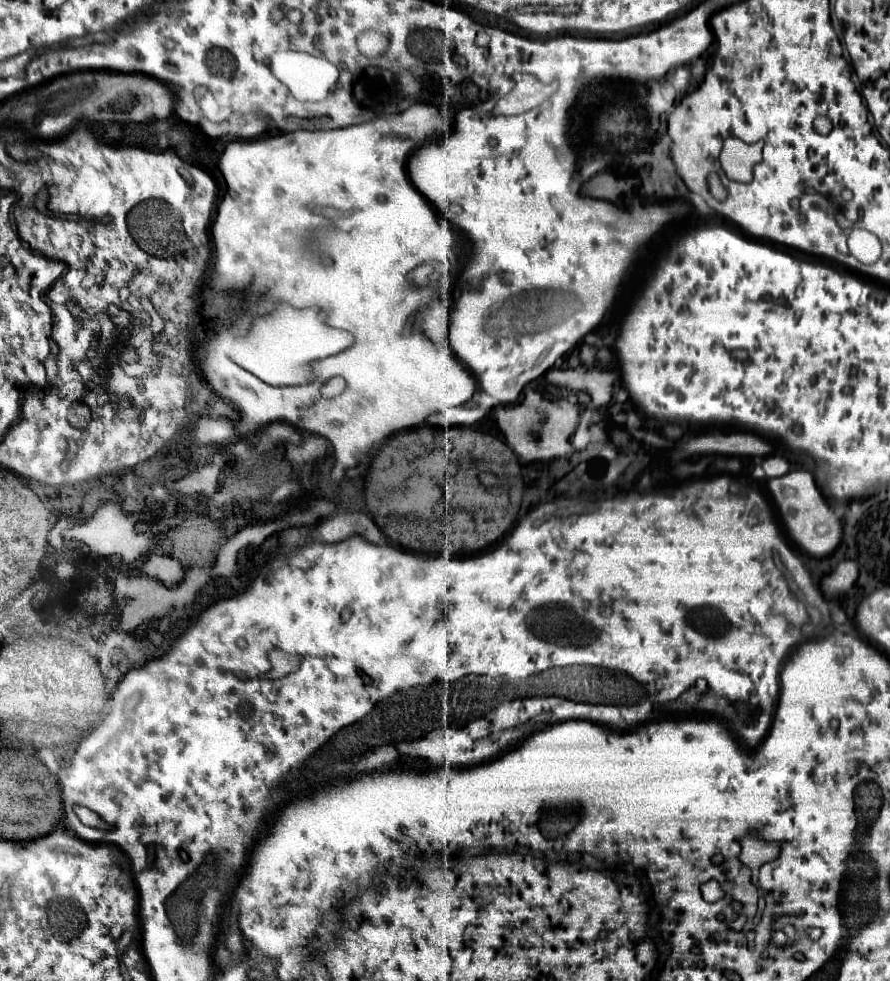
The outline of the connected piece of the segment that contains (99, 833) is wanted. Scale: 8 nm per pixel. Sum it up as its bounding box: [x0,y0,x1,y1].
[75,825,105,843]

